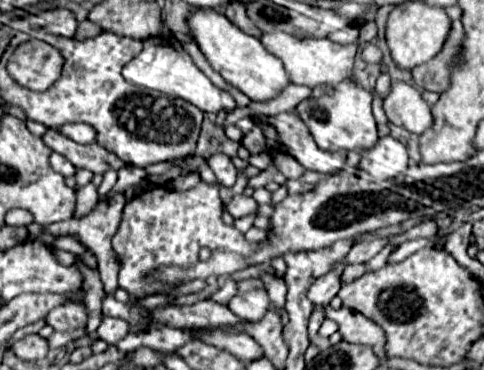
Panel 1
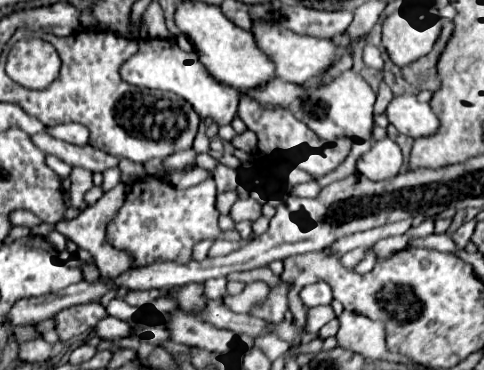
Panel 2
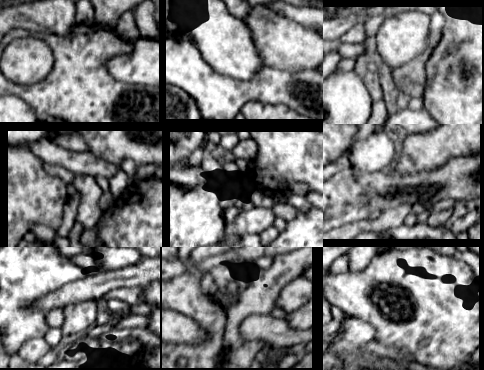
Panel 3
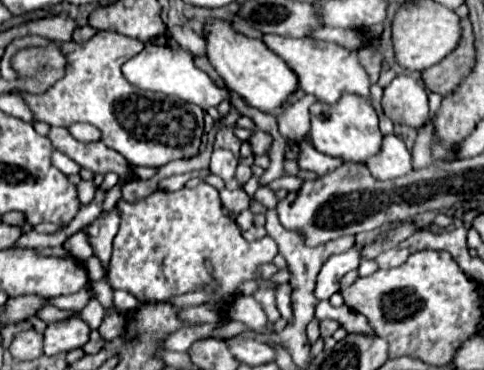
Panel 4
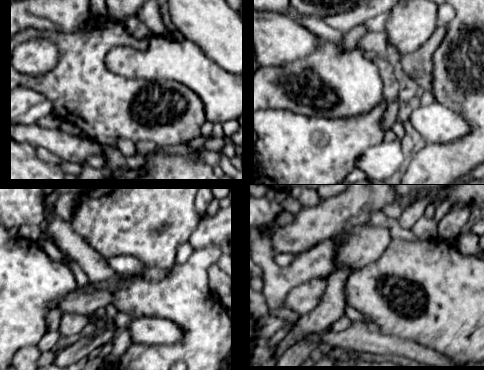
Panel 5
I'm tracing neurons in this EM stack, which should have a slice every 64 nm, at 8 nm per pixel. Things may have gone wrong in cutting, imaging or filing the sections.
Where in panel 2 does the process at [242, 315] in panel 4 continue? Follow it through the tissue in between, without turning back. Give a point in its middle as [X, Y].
[256, 292]

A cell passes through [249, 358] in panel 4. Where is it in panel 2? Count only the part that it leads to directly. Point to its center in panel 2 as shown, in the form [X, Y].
[185, 331]

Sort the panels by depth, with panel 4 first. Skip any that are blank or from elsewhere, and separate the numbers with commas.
4, 1, 2, 3, 5

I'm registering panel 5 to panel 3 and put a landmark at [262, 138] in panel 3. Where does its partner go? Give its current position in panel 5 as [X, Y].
[266, 128]

